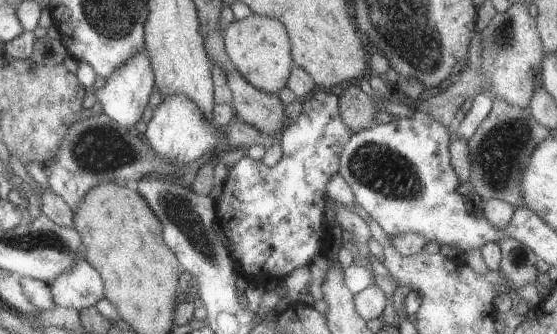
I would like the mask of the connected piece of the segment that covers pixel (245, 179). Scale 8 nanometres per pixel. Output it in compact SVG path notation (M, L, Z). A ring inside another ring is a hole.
M317 88L313 94L303 101L303 112L295 122L289 122L287 128L283 128L282 132L282 157L275 167L267 167L262 161L255 161L246 154L241 160L235 163L235 166L228 171L228 178L223 186L223 194L216 200L216 220L221 228L221 236L223 244L229 241L231 246L227 246L228 253L232 259L233 265L241 276L248 279L249 284L265 286L271 280L277 282L284 282L285 278L291 275L297 268L303 266L310 266L312 264L315 254L322 253L327 256L327 252L332 248L333 235L328 233L324 227L326 218L326 200L324 194L326 187L331 179L331 176L339 173L340 170L340 153L344 150L345 144L349 141L353 132L343 123L339 111L339 97L332 91Z

